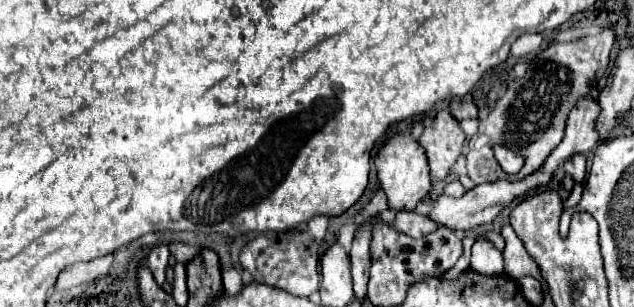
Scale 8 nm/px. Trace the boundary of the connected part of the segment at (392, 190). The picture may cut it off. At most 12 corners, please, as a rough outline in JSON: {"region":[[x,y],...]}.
{"region":[[396,135],[376,157],[394,211],[414,211],[430,191],[424,149]]}

